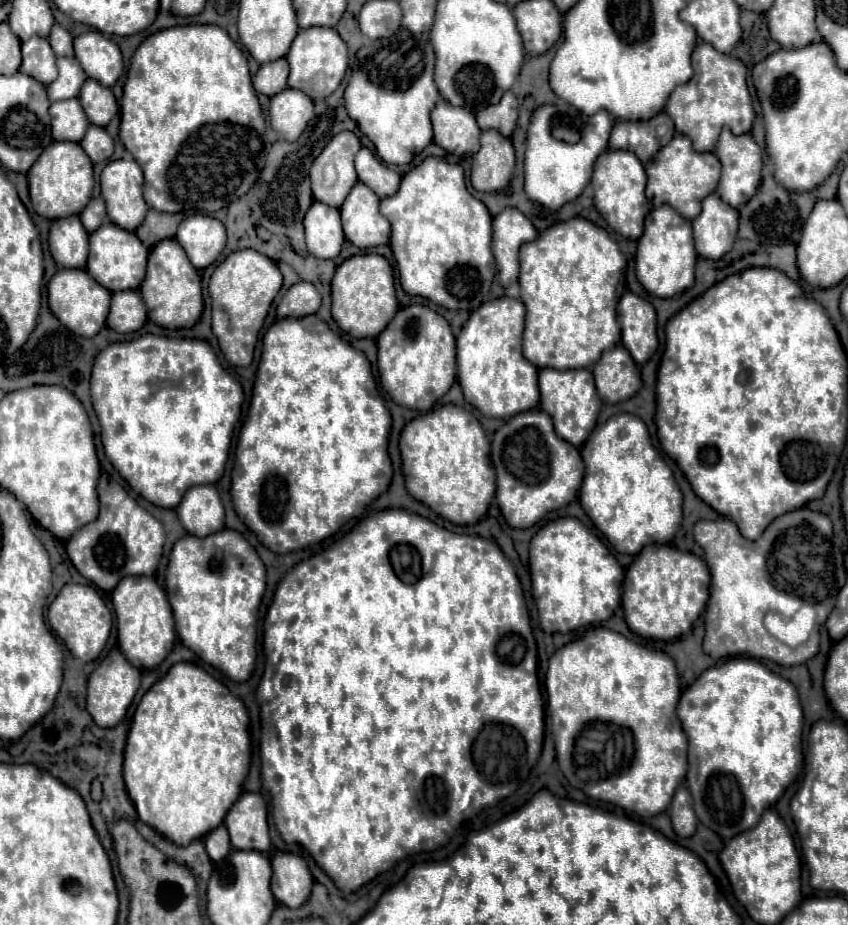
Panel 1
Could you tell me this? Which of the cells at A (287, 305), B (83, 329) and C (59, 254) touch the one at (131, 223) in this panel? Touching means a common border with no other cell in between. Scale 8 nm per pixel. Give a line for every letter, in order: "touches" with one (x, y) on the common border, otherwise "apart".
A: apart
B: apart
C: apart

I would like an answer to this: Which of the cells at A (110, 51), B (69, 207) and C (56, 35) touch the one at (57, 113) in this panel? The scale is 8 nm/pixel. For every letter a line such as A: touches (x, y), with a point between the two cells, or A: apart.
A: apart
B: touches (67, 140)
C: apart

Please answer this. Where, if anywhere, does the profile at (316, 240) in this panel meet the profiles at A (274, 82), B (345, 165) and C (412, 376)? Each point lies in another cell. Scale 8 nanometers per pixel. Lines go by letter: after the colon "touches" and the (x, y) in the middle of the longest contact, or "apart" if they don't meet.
A: apart
B: touches (326, 203)
C: apart

